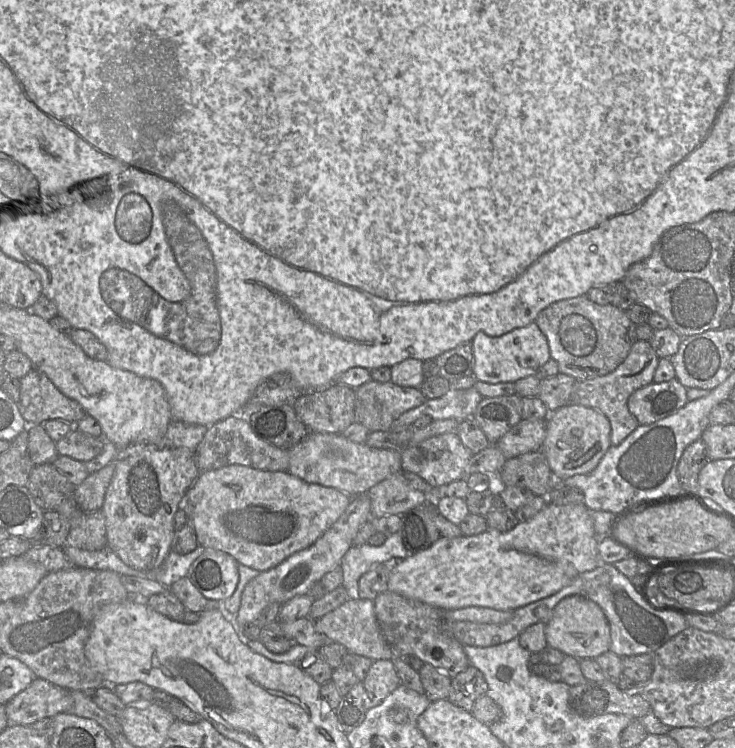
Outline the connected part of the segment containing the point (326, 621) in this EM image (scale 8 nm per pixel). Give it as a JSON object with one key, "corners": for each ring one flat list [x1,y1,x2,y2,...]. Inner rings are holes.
{"corners":[[352,597,341,606,314,621,315,630,335,643,343,645,350,653,372,661,391,660,394,656,376,619,373,600]]}

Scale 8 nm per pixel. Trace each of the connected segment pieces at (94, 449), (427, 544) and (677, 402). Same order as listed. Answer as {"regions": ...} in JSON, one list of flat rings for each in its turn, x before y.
{"regions":[[[76,428,56,442,59,455,65,455,81,462,99,455,104,446,104,437,94,437]],[[433,499,402,514,399,532,409,556,430,548,440,539,463,535,458,525,441,514]],[[676,378,654,383,634,391,628,409,639,425,649,425,676,413,687,402,687,388]]]}

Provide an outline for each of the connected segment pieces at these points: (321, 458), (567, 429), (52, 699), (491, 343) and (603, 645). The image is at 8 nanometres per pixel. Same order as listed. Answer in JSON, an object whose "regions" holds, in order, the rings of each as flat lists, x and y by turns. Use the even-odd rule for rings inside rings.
{"regions":[[[309,433,288,450,288,472,312,484,332,487,354,497,364,494,380,481,402,471,400,450,369,447,353,442,342,433]],[[567,404,550,412,546,419,546,437,542,451,557,481,593,471,611,446,611,425,608,418,593,408]],[[35,677,31,684,5,704,8,726,31,726,44,718,71,712,72,691]],[[535,322,515,328,501,336,478,332,471,341,474,352,473,376,490,384,515,383,531,375,539,375,541,367,550,359,548,340]],[[580,595,568,596,556,605,546,624,545,636,548,646,578,660,595,659,610,651,610,627,604,612,594,601]]]}

